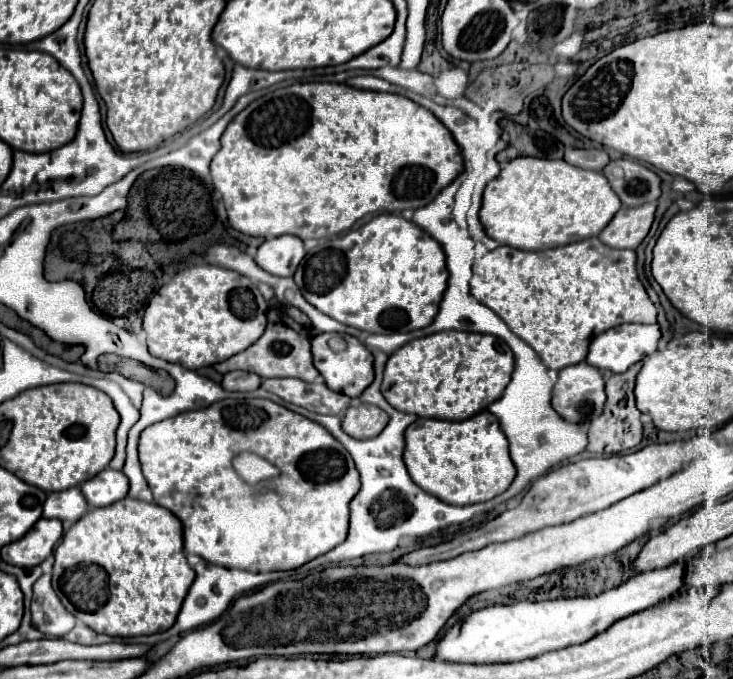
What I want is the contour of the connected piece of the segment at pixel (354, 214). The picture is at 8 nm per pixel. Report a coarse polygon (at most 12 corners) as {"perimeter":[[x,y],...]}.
{"perimeter":[[294,83],[210,163],[219,221],[320,239],[462,173],[418,103]]}

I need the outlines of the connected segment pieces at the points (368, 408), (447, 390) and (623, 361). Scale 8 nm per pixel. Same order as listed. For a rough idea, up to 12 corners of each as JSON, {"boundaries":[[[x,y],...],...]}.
{"boundaries":[[[368,403],[350,405],[342,429],[372,439],[388,425],[388,413]],[[440,331],[388,357],[386,401],[464,421],[514,369],[494,335]],[[624,323],[596,335],[586,361],[624,373],[658,349],[660,327]]]}

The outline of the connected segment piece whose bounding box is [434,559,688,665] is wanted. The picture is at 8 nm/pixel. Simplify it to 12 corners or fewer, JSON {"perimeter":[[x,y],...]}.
{"perimeter":[[688,559],[596,597],[492,605],[436,645],[512,663],[588,641],[684,587]]}

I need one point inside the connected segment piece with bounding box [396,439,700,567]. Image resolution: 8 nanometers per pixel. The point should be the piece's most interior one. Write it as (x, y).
(576, 489)

